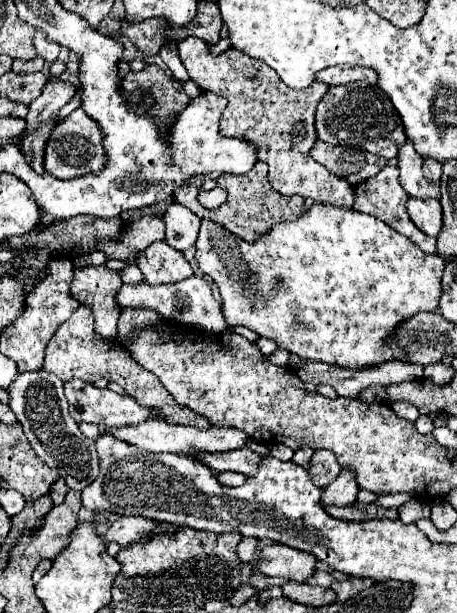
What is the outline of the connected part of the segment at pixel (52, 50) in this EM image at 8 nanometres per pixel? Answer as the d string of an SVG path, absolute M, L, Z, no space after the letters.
M36 32L36 36L34 36L34 46L36 46L38 56L44 58L46 62L54 62L60 52L60 46L52 44L50 40L44 40L44 36L40 36L40 32Z

